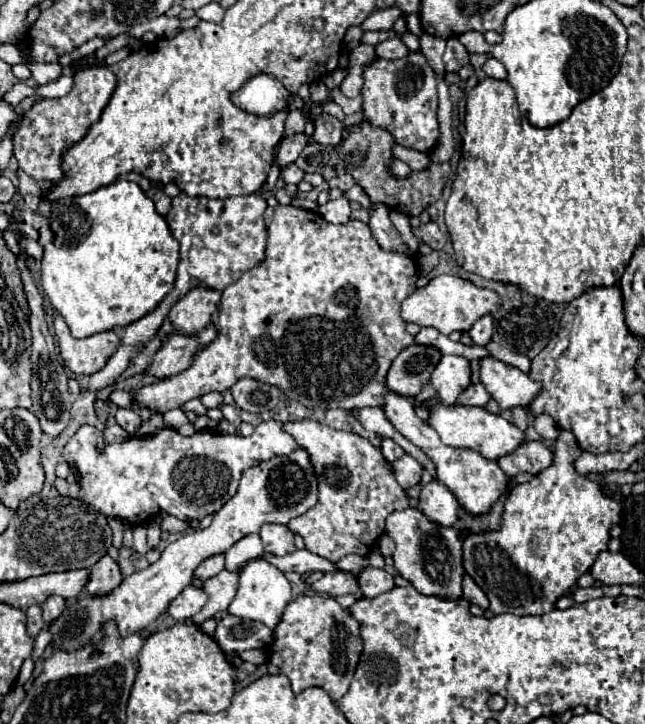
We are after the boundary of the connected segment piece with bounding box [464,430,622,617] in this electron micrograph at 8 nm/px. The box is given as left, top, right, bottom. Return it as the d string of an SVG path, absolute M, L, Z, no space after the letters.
M561 430L556 439L554 465L538 475L530 483L516 485L506 503L502 515L502 527L498 531L474 533L464 539L464 571L474 579L474 583L490 599L490 611L494 615L512 613L524 615L546 615L556 607L556 601L566 595L566 591L576 585L578 577L588 573L600 551L608 549L610 529L620 523L622 503L606 497L600 487L578 475L572 467L580 455L576 437L570 431Z

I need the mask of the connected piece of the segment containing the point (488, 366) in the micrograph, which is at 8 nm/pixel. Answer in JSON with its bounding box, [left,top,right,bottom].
[480,357,542,409]

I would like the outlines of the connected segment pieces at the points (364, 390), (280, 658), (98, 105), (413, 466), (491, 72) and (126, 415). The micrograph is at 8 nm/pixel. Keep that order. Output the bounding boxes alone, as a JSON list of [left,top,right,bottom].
[[134,205,418,413],[268,595,360,701],[14,65,116,181],[392,453,424,489],[484,57,506,79],[116,409,142,435]]

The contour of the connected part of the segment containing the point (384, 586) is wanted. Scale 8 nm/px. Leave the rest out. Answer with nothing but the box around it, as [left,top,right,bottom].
[358,567,394,599]

